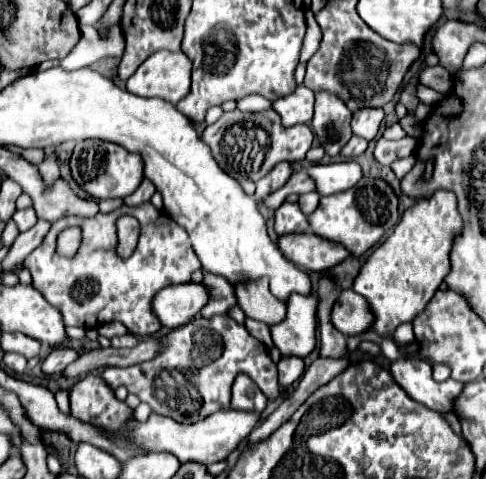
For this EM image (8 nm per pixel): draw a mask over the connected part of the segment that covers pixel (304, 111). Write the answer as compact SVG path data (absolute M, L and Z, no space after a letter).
M300 85L288 97L274 101L272 107L280 113L284 127L292 127L296 123L310 123L314 109L314 93L308 87Z

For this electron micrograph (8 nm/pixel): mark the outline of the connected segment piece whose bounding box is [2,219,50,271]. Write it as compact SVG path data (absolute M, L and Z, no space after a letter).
M40 219L32 229L20 233L20 235L16 237L14 245L10 247L6 259L2 261L2 269L4 269L4 271L10 271L10 269L14 269L16 263L22 263L22 261L44 241L44 237L46 237L48 231L50 231L50 221Z

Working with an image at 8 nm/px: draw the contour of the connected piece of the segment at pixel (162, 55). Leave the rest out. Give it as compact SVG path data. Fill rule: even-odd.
M156 51L126 81L126 89L138 97L160 97L176 105L190 91L192 61L182 51Z

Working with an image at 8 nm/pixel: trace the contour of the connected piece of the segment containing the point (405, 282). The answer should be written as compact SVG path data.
M434 191L432 197L422 199L404 211L390 237L380 247L376 247L362 265L352 287L368 301L376 317L372 331L388 337L400 323L412 321L424 311L438 285L450 271L450 251L462 227L464 223L456 207L456 195L452 191Z

